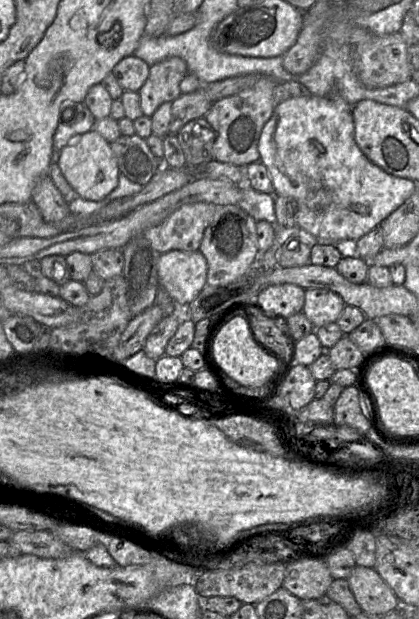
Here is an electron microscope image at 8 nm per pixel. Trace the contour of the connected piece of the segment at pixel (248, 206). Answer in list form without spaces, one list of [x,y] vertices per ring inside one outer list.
[[[246,179],[237,184],[242,190],[242,198],[237,205],[255,221],[266,220],[276,224],[275,195],[256,191],[247,184]]]

